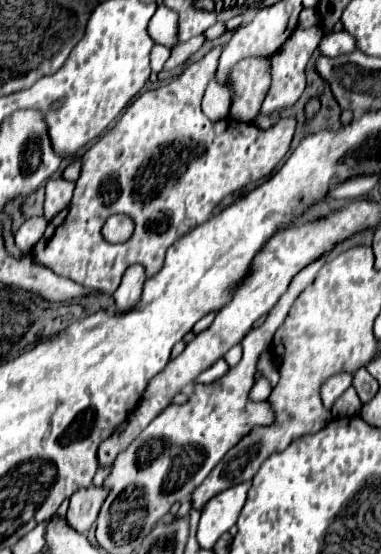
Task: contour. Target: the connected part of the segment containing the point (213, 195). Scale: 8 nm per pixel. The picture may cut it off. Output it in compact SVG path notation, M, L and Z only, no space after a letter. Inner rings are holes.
M222 47L212 49L204 59L200 59L200 61L192 63L190 67L186 67L186 71L184 71L178 79L174 79L172 83L142 93L138 99L132 101L132 105L126 109L126 113L124 113L122 119L116 123L116 127L114 127L112 131L108 131L104 137L100 137L94 145L90 145L90 149L86 149L86 153L82 155L82 173L80 173L80 179L76 181L76 191L74 191L74 197L72 197L70 205L68 205L64 211L60 211L60 213L50 221L46 233L42 235L42 239L40 239L40 241L34 245L34 249L32 249L32 257L34 257L38 263L50 267L56 275L66 277L66 279L70 279L70 281L74 281L74 283L78 283L78 285L82 285L82 287L86 287L86 289L96 289L96 291L102 291L102 293L114 293L116 287L120 285L122 273L124 273L130 265L134 265L134 263L144 265L144 267L146 267L146 275L152 277L156 271L162 269L168 247L170 247L176 239L180 239L180 237L184 237L188 231L192 231L196 225L202 225L204 221L208 221L208 219L212 217L214 207L216 207L226 195L232 195L234 191L238 191L238 189L246 187L248 183L258 181L258 179L262 179L262 177L266 177L266 175L270 175L270 173L274 171L274 167L284 159L284 155L286 155L288 149L290 149L292 135L294 135L294 131L296 131L296 119L292 119L292 117L284 119L284 117L282 117L274 127L270 127L270 129L266 129L266 131L260 129L260 127L256 127L254 123L244 123L244 121L234 121L234 119L222 119L222 121L216 121L216 123L210 121L210 119L202 113L200 101L202 101L206 83L210 81L212 73L214 73L216 67L218 67L218 57L220 57L220 53L222 53ZM118 213L128 215L128 217L134 219L134 233L132 233L132 239L128 239L126 243L112 245L112 243L106 243L106 241L104 241L104 237L102 237L100 231L102 231L104 221L106 221L110 215L118 215Z

